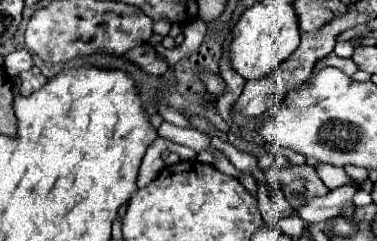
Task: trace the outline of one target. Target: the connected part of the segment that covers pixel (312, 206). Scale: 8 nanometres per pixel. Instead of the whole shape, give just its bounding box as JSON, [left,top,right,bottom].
[297,184,361,224]

